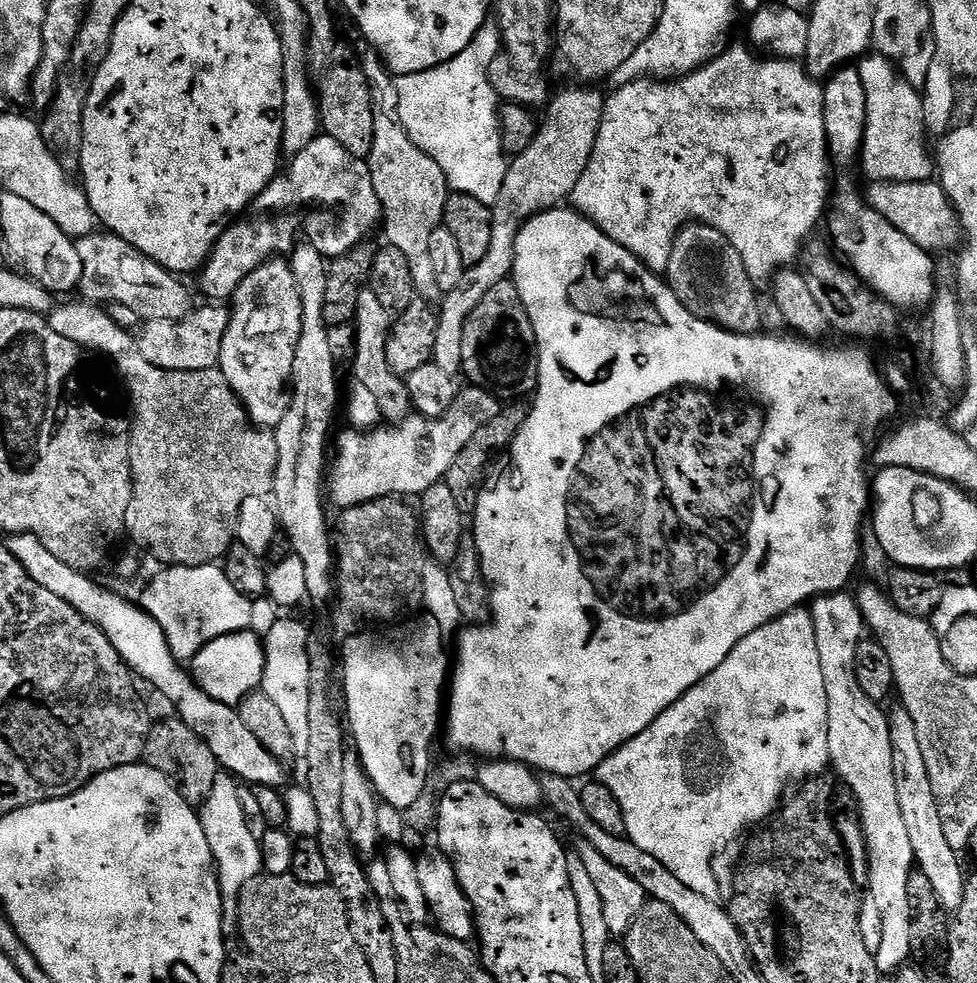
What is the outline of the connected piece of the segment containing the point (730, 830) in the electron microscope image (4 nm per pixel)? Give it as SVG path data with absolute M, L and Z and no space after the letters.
M801 606L780 616L777 620L770 621L766 626L754 630L754 634L746 634L746 638L742 638L742 642L738 642L738 646L730 650L726 662L722 662L718 670L706 674L706 678L702 678L702 682L698 682L689 692L682 694L682 698L678 698L674 706L670 706L661 716L654 718L654 722L646 726L642 734L630 738L630 742L626 742L617 752L607 756L597 766L594 776L618 800L622 816L625 818L626 835L634 842L634 846L646 850L646 854L654 854L654 858L658 858L658 862L662 862L662 866L666 866L666 870L670 870L674 878L690 886L690 890L716 900L719 897L720 884L716 881L715 870L712 869L712 855L723 844L738 839L751 824L763 825L779 809L786 793L797 782L819 777L821 775L819 772L824 767L826 769L829 767L829 754L826 682L822 682L822 666L818 663L818 642L814 642L812 613L807 607Z

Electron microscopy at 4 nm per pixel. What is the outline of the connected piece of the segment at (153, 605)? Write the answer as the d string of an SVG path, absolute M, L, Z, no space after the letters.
M216 564L202 566L165 567L152 580L144 592L142 607L162 626L170 650L181 662L190 662L212 640L232 632L251 629L252 604L249 597L234 590L230 578L226 578L223 567Z

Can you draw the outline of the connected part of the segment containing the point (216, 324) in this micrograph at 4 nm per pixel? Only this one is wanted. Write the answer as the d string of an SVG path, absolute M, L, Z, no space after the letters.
M224 306L197 307L182 320L146 320L138 332L142 358L162 370L210 370L220 363L222 338L226 338L229 309Z

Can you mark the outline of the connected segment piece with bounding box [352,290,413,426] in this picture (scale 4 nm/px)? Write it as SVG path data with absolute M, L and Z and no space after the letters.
M364 290L358 294L358 304L354 329L356 328L356 353L352 356L352 368L356 371L355 383L366 386L372 397L378 402L381 417L389 425L395 426L402 420L408 419L413 411L410 390L405 377L394 374L390 370L390 362L386 362L386 342L388 331L392 328L393 317L378 302L371 290Z

